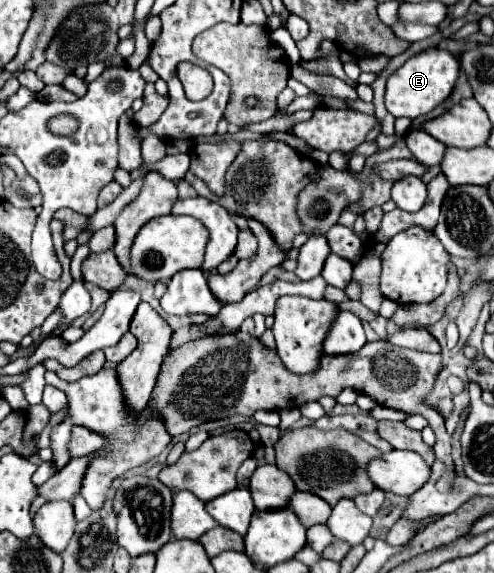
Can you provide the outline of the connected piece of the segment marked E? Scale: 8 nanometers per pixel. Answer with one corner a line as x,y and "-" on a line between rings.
429,47
413,57
409,57
389,79
387,79
387,93
385,93
385,107
393,117
409,117
415,119
419,115
427,115
439,103
443,103
457,81
459,63
457,59
439,47

